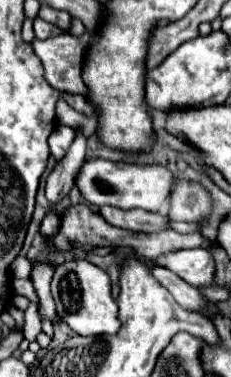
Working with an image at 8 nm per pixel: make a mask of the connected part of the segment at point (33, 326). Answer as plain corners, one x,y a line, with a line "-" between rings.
30,303
30,307
24,311
24,315
26,315
26,325
22,327
24,339
34,341
36,335
40,333
40,315
38,315
38,311
36,311
36,305

